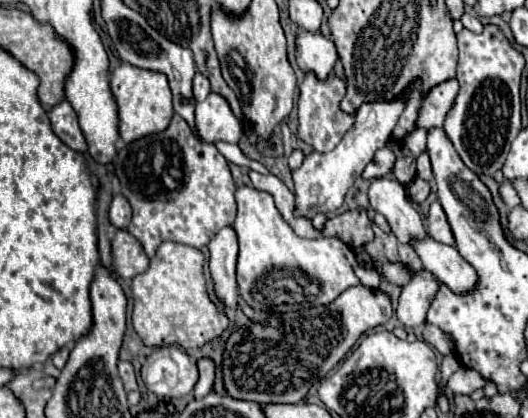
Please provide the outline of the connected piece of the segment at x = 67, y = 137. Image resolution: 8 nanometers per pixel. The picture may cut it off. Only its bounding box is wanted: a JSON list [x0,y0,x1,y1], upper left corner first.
[48,101,88,153]

